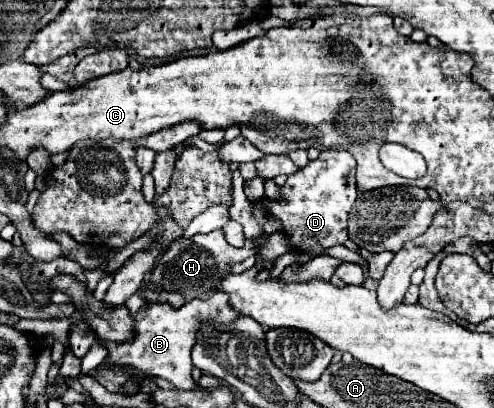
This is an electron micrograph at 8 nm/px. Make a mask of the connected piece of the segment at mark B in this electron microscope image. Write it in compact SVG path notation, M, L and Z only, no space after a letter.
M214 293L210 299L192 299L182 309L172 309L168 303L158 305L150 303L136 313L136 337L128 343L106 343L110 355L106 357L106 365L122 365L132 367L140 375L152 375L168 379L178 389L194 389L192 381L192 359L190 351L196 341L196 333L204 321L216 323L232 323L236 319L236 311L228 305L228 297L224 293Z

